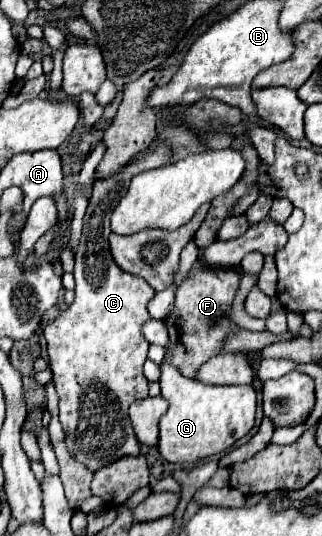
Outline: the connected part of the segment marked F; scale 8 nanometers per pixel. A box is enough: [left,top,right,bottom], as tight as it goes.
[165,264,239,378]

